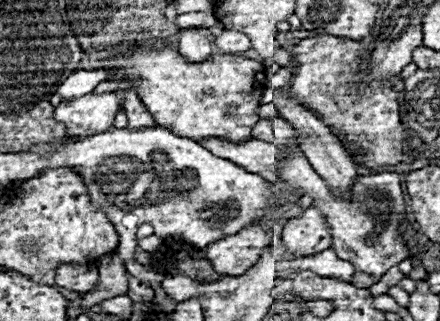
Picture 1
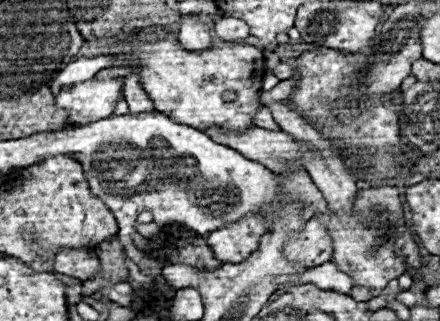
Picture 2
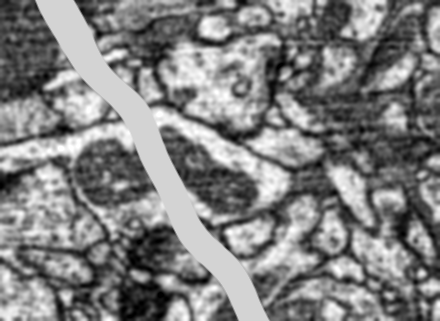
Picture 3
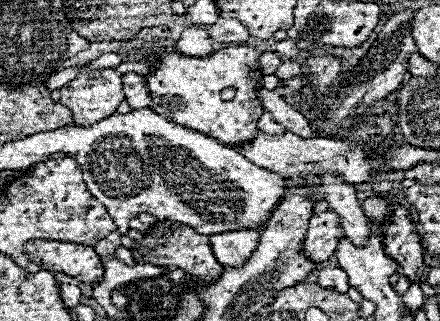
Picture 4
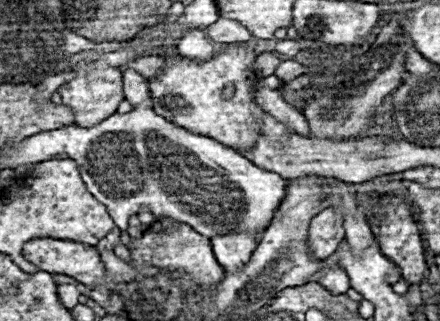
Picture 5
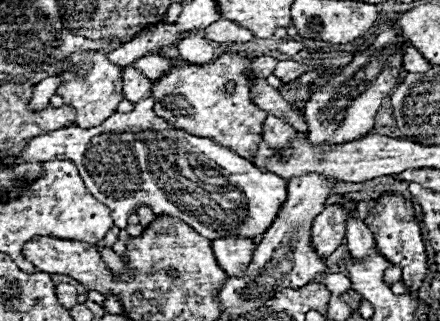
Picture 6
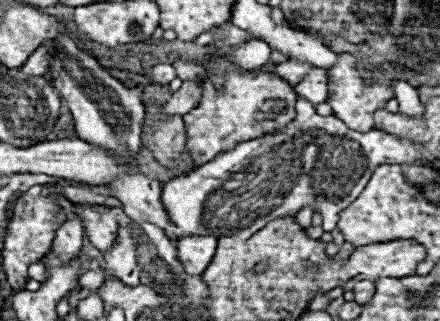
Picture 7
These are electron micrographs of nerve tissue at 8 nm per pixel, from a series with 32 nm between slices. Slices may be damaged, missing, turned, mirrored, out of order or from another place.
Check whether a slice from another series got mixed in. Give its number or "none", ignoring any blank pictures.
none

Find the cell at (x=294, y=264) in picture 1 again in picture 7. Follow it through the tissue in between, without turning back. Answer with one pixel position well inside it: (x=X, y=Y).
(x=91, y=281)

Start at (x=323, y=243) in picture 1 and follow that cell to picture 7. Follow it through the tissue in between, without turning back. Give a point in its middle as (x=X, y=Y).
(x=99, y=226)

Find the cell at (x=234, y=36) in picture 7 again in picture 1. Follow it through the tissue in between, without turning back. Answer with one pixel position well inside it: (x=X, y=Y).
(x=229, y=42)

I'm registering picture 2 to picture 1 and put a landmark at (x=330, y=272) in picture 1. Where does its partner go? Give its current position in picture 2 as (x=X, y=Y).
(x=330, y=285)

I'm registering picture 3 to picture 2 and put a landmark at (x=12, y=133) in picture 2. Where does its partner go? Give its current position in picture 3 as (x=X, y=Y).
(x=4, y=138)

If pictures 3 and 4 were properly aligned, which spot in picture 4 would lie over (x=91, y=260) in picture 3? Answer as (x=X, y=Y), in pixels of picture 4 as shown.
(x=100, y=255)

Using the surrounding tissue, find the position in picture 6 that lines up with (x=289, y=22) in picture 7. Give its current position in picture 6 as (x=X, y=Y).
(x=160, y=19)

